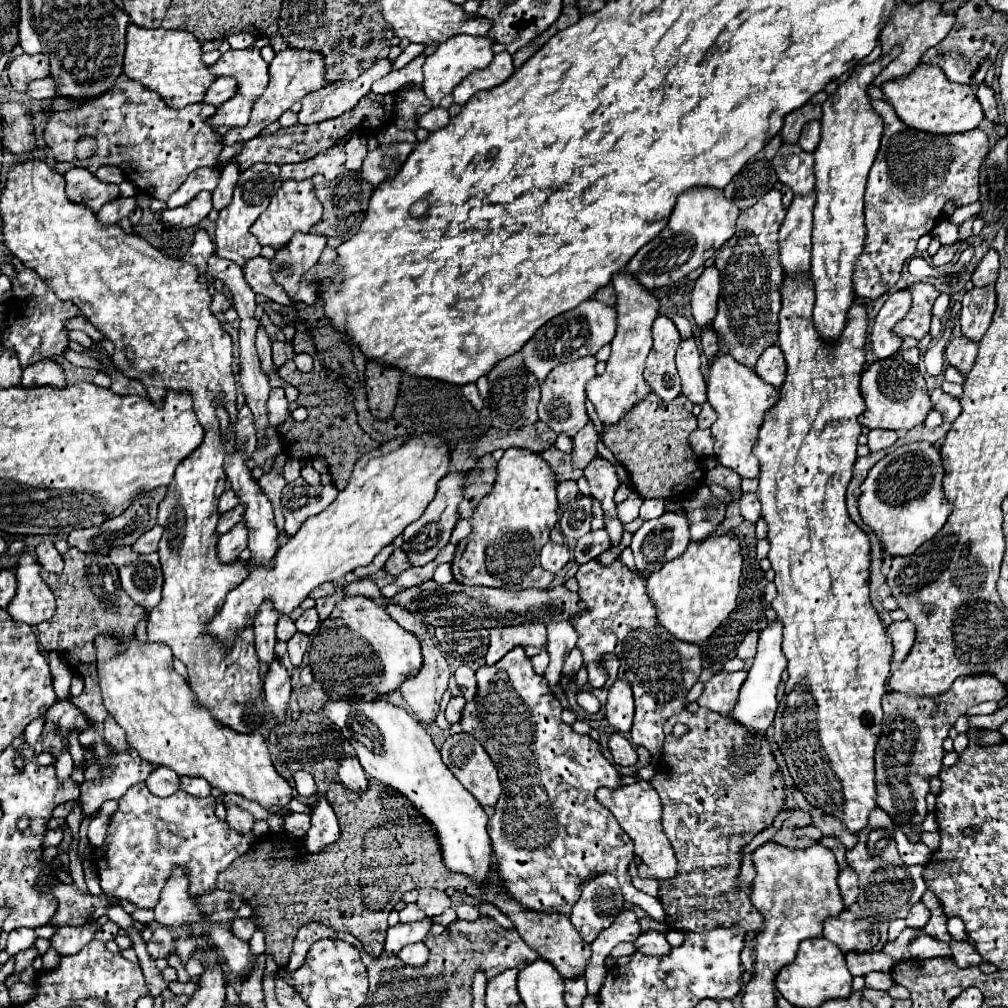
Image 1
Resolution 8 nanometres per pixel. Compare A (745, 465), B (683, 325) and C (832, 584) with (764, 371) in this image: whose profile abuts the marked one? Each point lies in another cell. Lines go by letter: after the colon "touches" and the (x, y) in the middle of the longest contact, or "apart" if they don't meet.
A: touches (764, 380)
B: apart
C: touches (785, 364)

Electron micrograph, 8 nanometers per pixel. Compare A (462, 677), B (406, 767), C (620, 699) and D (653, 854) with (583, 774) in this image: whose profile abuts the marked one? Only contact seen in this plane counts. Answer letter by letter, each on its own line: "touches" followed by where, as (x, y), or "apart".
A: touches (475, 687)
B: touches (491, 845)
C: apart
D: touches (614, 817)

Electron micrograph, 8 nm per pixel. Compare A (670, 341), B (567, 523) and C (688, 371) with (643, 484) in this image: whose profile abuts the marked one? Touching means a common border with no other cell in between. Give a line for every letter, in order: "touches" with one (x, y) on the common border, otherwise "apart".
A: touches (662, 398)
B: apart
C: touches (687, 398)

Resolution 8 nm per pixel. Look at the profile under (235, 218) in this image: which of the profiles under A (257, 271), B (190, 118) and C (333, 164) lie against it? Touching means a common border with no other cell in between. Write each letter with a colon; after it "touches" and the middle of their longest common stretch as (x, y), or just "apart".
A: touches (250, 259)
B: apart
C: touches (279, 174)

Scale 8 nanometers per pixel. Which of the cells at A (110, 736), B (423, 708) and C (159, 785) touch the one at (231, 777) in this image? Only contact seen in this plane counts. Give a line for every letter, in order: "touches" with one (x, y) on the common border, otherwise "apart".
A: touches (120, 728)
B: apart
C: touches (169, 768)

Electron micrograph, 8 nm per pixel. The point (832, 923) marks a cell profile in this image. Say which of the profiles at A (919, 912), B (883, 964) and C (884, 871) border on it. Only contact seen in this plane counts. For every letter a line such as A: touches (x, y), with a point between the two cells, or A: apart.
A: apart
B: touches (858, 951)
C: touches (866, 917)

